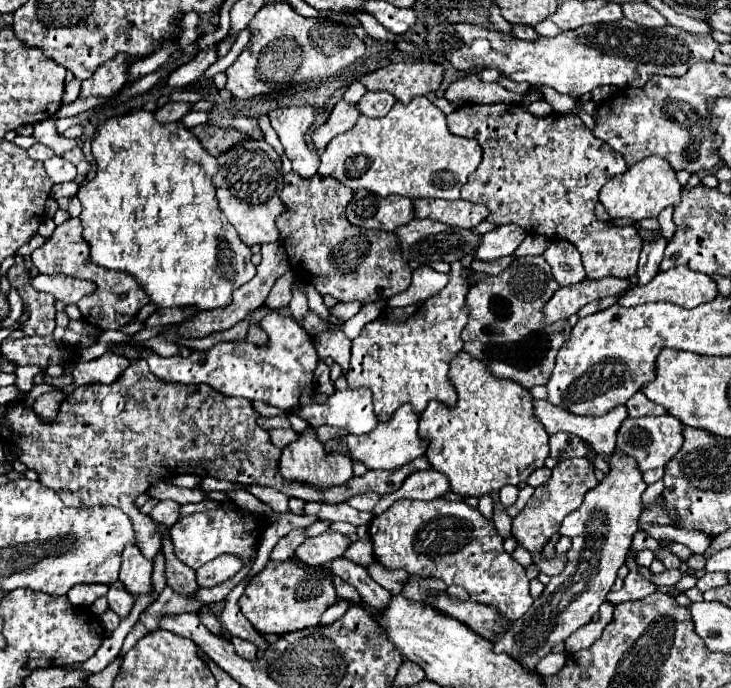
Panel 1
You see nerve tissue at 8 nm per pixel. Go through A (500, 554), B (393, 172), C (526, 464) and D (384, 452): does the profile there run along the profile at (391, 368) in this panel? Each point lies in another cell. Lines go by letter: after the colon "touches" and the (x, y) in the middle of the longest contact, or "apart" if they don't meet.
A: apart
B: apart
C: touches (451, 385)
D: touches (399, 407)

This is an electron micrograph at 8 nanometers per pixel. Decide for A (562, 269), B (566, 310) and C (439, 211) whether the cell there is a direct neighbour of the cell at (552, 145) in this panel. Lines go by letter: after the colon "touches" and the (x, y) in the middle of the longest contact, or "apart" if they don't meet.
A: touches (577, 251)
B: touches (606, 277)
C: touches (477, 203)

